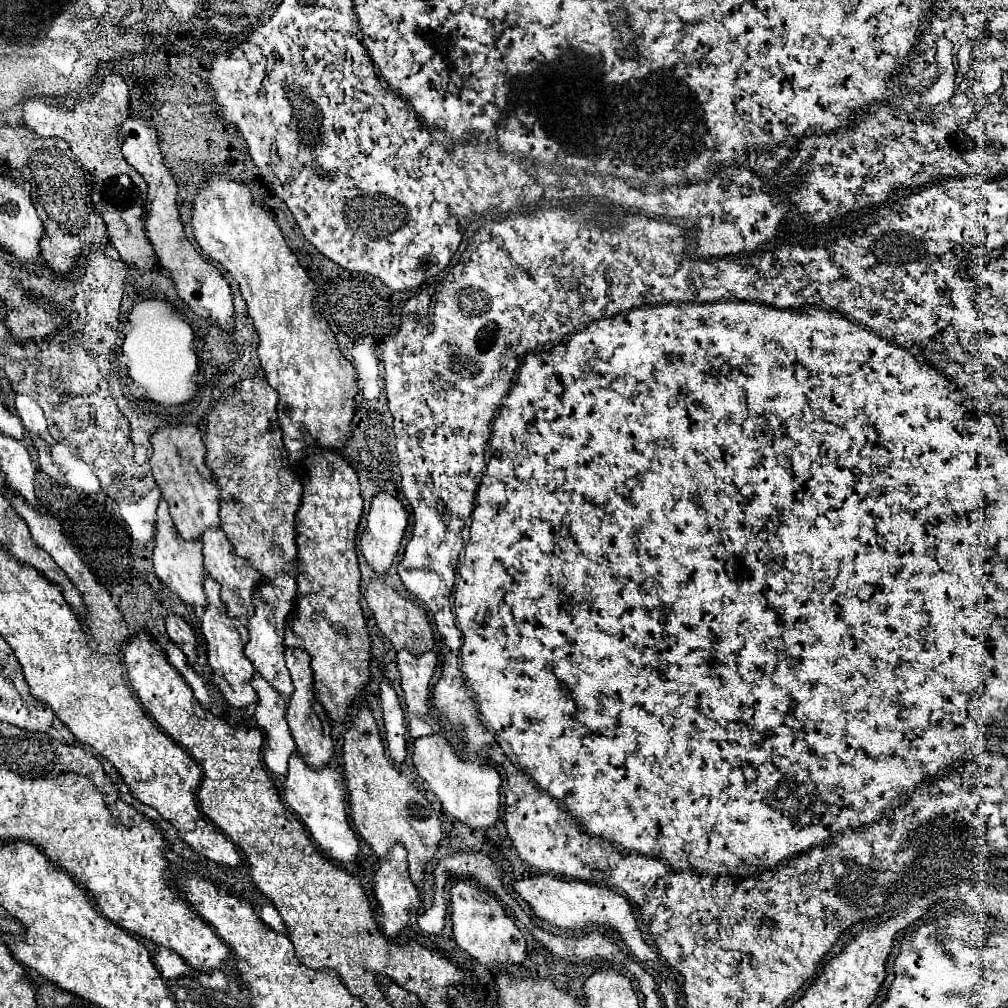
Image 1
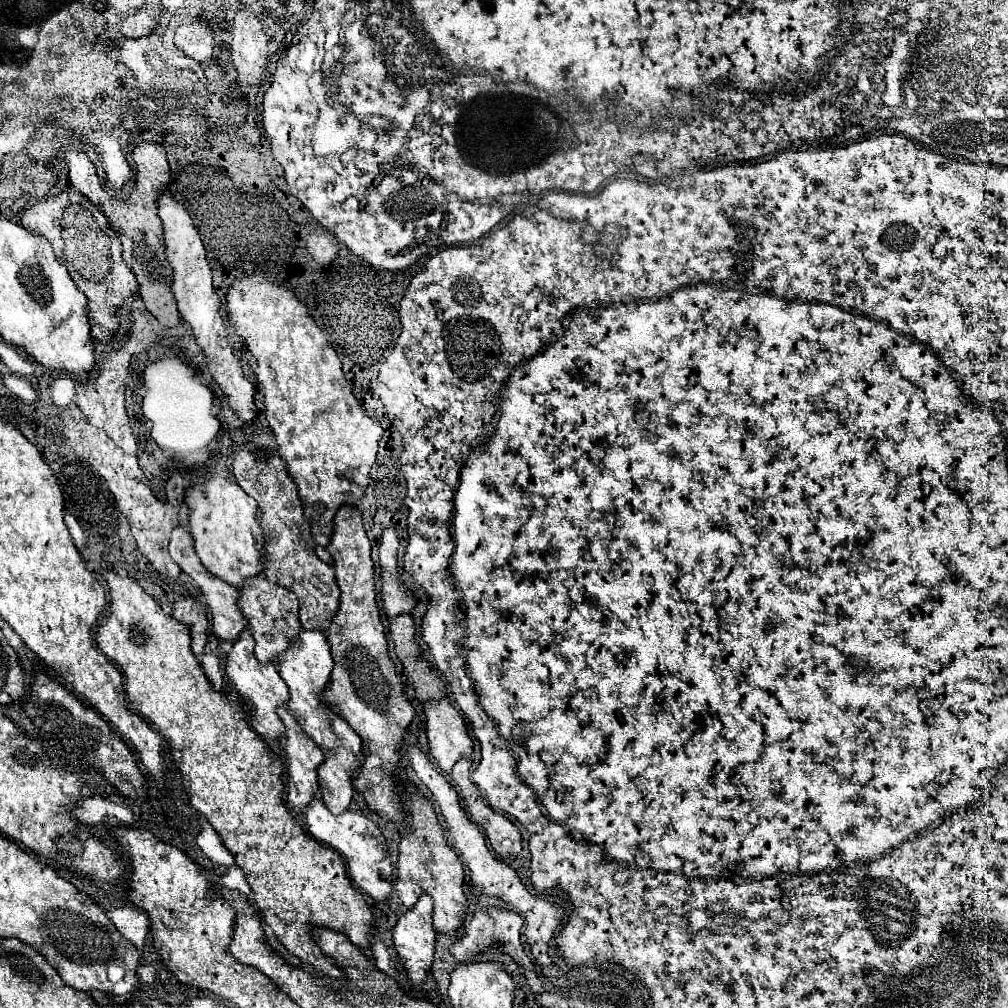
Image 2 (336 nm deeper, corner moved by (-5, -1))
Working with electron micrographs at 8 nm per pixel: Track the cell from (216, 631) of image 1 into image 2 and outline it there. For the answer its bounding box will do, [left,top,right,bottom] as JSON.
[226,630,286,738]

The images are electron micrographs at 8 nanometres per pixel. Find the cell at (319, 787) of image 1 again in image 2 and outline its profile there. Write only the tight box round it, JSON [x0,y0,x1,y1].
[306,798,392,900]

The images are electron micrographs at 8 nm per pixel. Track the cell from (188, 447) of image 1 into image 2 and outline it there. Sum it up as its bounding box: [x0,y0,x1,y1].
[186,476,264,588]

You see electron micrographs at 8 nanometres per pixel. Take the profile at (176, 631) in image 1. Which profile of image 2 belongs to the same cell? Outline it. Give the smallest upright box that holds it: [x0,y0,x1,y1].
[172,598,208,654]

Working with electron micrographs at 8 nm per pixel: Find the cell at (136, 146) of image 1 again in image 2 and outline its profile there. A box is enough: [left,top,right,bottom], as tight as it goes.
[158,190,256,422]

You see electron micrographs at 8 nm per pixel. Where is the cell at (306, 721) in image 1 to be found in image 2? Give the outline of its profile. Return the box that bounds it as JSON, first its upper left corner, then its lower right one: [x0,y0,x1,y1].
[318,712,362,814]

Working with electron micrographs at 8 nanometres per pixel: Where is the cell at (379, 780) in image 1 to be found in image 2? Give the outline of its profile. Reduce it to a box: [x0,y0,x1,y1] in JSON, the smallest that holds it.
[396,792,466,934]

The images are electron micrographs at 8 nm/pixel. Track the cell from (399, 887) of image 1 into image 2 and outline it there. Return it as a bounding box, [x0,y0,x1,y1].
[392,892,436,984]

